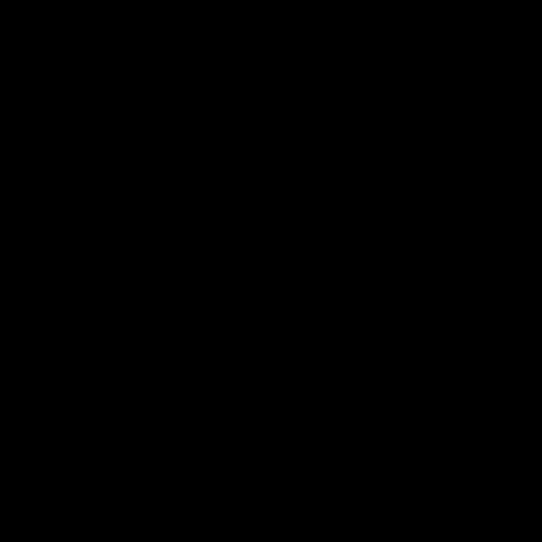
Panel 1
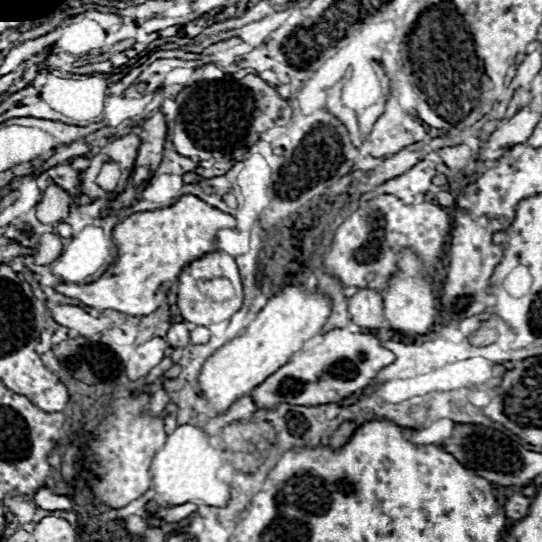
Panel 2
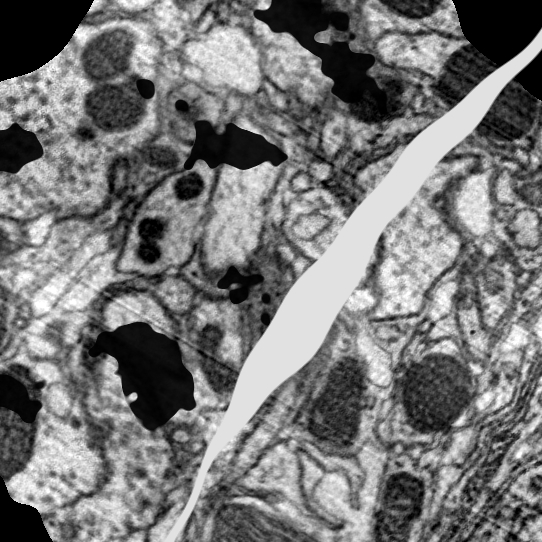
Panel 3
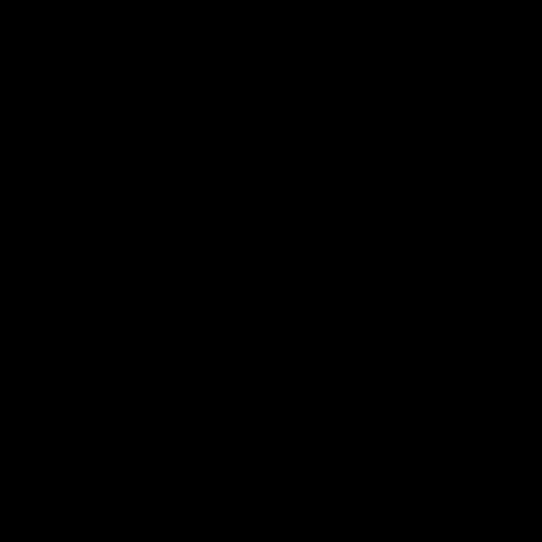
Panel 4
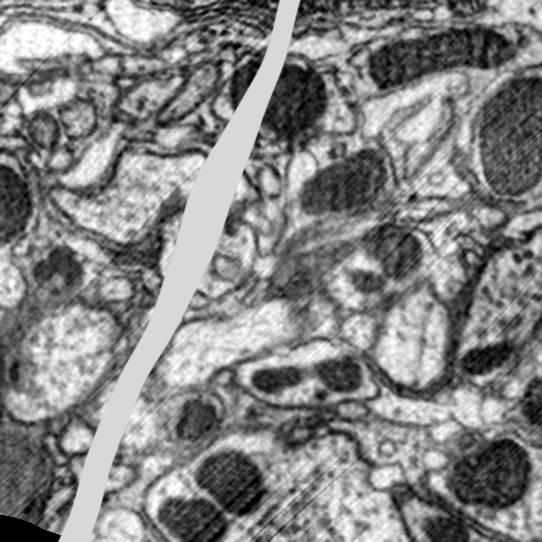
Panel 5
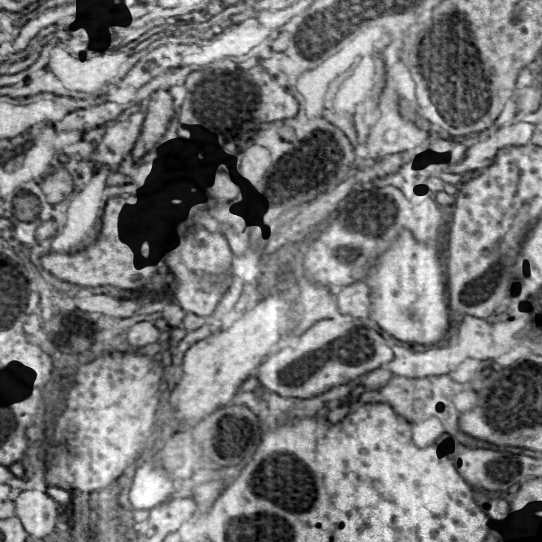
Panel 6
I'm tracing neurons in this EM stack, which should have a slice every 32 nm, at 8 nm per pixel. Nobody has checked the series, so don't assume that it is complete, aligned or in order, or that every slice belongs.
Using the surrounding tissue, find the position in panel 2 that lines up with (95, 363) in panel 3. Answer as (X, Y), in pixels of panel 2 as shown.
(468, 292)

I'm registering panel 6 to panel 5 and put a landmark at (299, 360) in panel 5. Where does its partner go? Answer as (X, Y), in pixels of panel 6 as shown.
(311, 347)

